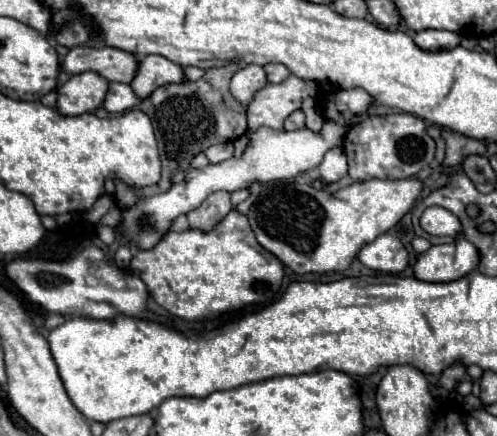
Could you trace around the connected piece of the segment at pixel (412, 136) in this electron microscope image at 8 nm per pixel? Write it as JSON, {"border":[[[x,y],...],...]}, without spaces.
{"border":[[[389,114],[369,116],[363,124],[353,126],[343,138],[343,150],[347,154],[349,176],[355,182],[381,178],[401,180],[411,178],[423,170],[435,156],[435,140],[427,134],[427,124],[413,114]]]}

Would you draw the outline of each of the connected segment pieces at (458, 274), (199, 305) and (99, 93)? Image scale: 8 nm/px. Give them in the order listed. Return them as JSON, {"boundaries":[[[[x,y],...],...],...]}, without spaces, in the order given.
{"boundaries":[[[[465,238],[455,244],[431,246],[415,262],[415,278],[425,282],[453,282],[475,270],[481,262],[479,250]]],[[[235,210],[211,232],[169,230],[153,250],[139,250],[129,268],[149,286],[159,306],[183,320],[211,320],[227,312],[269,304],[285,276],[283,264],[255,240],[247,216]]],[[[75,74],[61,88],[57,88],[57,112],[63,116],[95,112],[103,104],[107,90],[109,82],[105,82],[99,74]]]]}

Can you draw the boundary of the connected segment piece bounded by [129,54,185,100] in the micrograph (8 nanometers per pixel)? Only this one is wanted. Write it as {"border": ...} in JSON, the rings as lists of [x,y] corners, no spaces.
{"border":[[[147,54],[145,58],[139,60],[137,74],[129,86],[143,100],[159,86],[169,84],[169,82],[183,82],[183,80],[185,76],[183,76],[181,66],[177,66],[175,62],[169,62],[165,56]]]}

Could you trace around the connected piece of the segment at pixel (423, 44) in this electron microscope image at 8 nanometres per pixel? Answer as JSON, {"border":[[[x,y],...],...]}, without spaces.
{"border":[[[421,30],[413,40],[421,50],[443,50],[459,46],[459,34],[447,30]]]}

